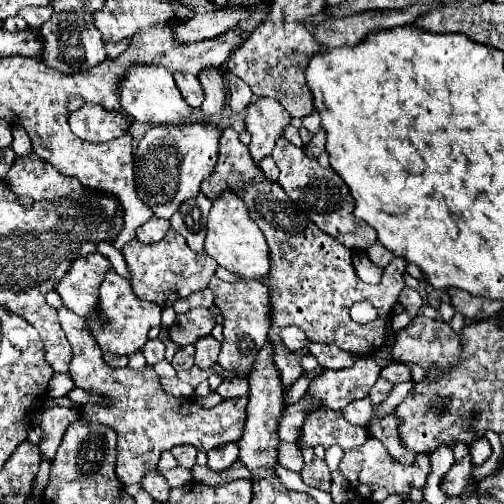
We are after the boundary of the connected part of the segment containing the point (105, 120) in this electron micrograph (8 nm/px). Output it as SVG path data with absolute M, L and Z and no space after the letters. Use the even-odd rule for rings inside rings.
M83 104L77 112L69 114L71 132L87 142L109 142L127 132L131 120L115 110L105 110L101 104Z

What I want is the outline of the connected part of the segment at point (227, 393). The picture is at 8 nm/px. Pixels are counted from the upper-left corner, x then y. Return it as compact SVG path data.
M225 374L221 386L217 388L217 394L221 394L221 398L247 396L247 378L239 374Z

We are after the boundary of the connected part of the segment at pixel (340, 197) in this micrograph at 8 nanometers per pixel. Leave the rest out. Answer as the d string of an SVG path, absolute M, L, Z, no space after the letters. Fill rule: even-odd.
M279 138L273 148L273 160L277 168L281 170L279 174L279 184L283 186L285 194L301 208L301 212L307 214L307 218L325 234L333 236L339 240L343 246L351 250L367 250L377 242L377 234L371 226L367 226L363 220L353 216L355 200L351 198L345 182L335 174L331 168L321 168L315 158L307 158L303 148L297 148L289 144L285 138Z

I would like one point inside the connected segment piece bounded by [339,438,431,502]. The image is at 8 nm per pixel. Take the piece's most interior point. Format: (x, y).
(371, 472)

